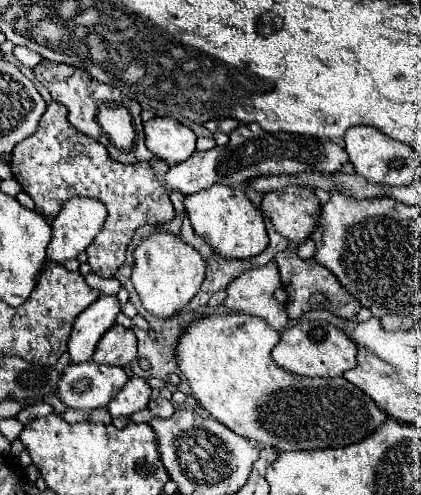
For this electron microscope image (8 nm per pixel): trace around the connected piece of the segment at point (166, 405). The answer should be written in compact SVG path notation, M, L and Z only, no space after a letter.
M158 398L158 400L150 400L146 408L152 410L152 412L154 412L156 416L160 416L160 418L168 418L168 416L172 416L172 412L174 412L172 402L162 400L162 398Z

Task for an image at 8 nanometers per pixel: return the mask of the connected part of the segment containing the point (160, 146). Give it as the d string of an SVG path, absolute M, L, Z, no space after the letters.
M152 118L144 122L146 146L166 164L184 162L196 150L196 134L176 118Z

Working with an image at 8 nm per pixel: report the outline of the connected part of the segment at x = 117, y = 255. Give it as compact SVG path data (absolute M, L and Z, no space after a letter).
M50 102L40 118L38 130L14 148L10 168L24 192L28 192L36 202L36 208L48 218L54 218L62 204L74 196L98 198L106 204L106 222L86 249L86 254L94 274L112 278L126 260L126 248L132 242L134 232L146 224L156 226L170 222L176 212L168 198L168 190L154 176L148 162L138 162L136 166L126 166L116 160L112 162L106 148L100 142L80 134L68 122L66 114L68 110L62 104Z

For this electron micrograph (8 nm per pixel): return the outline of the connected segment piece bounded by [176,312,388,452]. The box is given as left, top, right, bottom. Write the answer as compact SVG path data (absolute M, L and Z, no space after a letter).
M212 314L212 316L206 316L206 318L200 318L198 322L190 324L190 328L182 334L182 338L178 340L176 344L176 358L178 358L178 366L182 370L182 374L188 378L190 382L190 388L192 388L192 394L194 398L202 404L202 408L206 412L210 412L216 420L220 420L224 426L232 428L234 432L240 432L242 436L248 436L250 440L256 440L258 444L262 446L272 446L276 448L278 452L284 452L284 450L314 450L314 448L340 448L340 446L348 446L352 442L360 442L364 440L366 436L374 434L376 428L380 428L388 416L384 410L380 410L376 406L376 402L366 396L358 386L350 384L346 378L338 376L338 378L306 378L306 376L296 376L292 372L286 372L282 370L270 356L270 350L278 344L280 340L280 334L266 322L266 320L260 320L260 318L254 318L254 316L248 316L248 314Z

